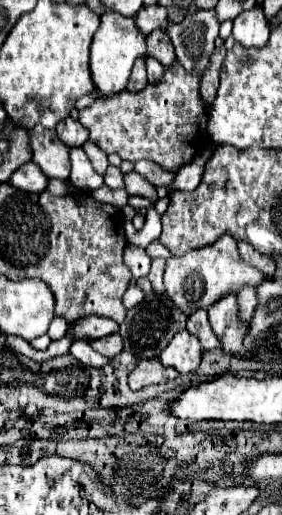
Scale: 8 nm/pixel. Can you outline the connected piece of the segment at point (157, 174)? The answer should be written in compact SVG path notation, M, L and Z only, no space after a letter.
M140 160L140 162L136 164L136 170L138 170L144 178L148 178L148 182L154 184L156 188L168 188L168 186L174 182L174 176L178 174L178 170L168 172L168 170L164 170L162 166L158 166L158 164L154 164L154 162L148 162L148 160Z

